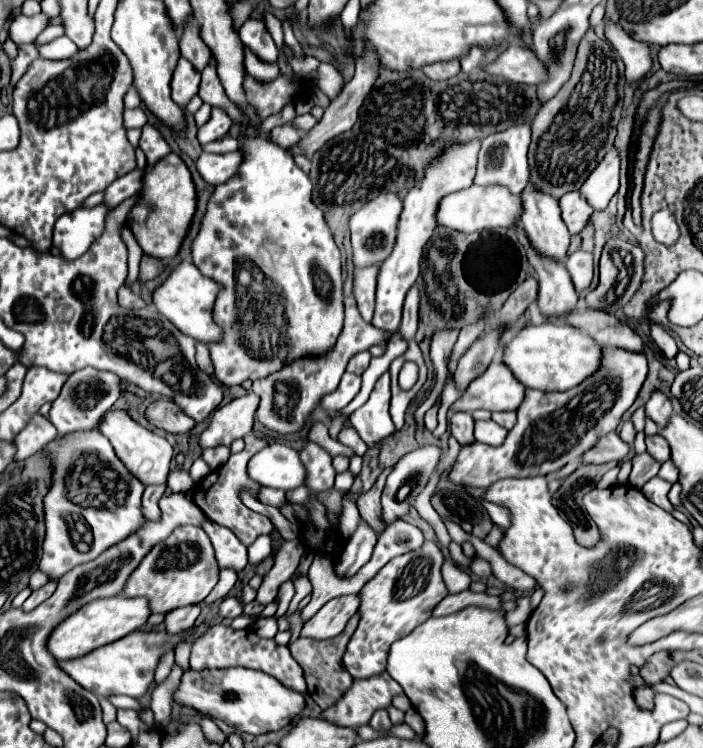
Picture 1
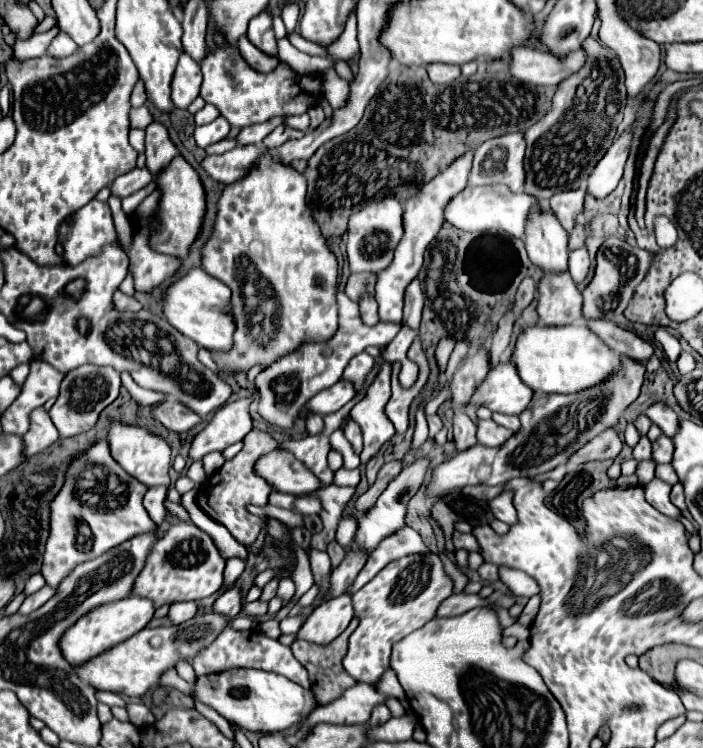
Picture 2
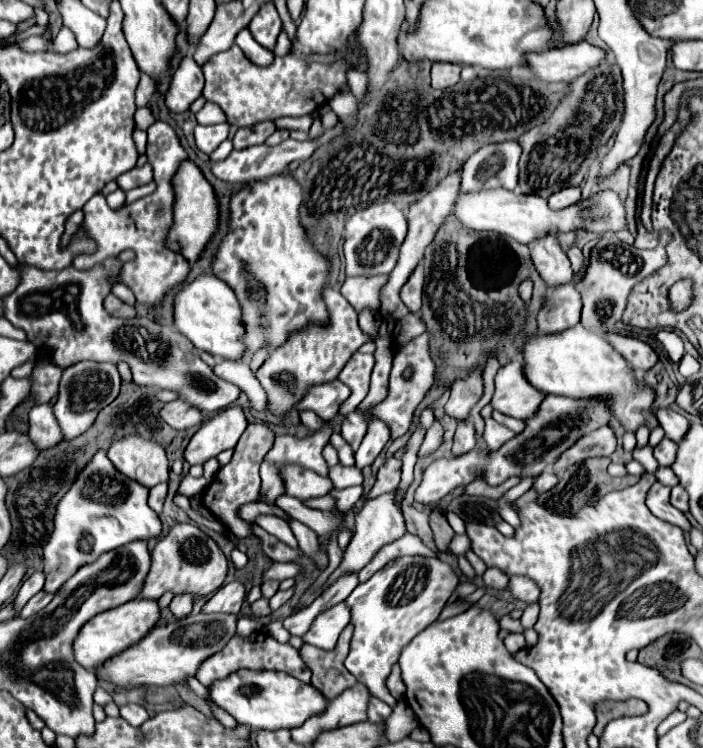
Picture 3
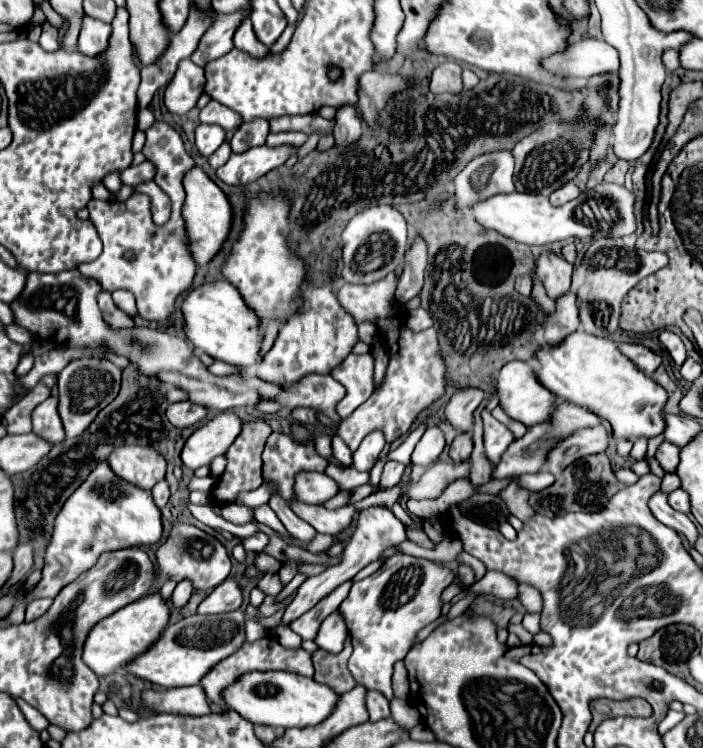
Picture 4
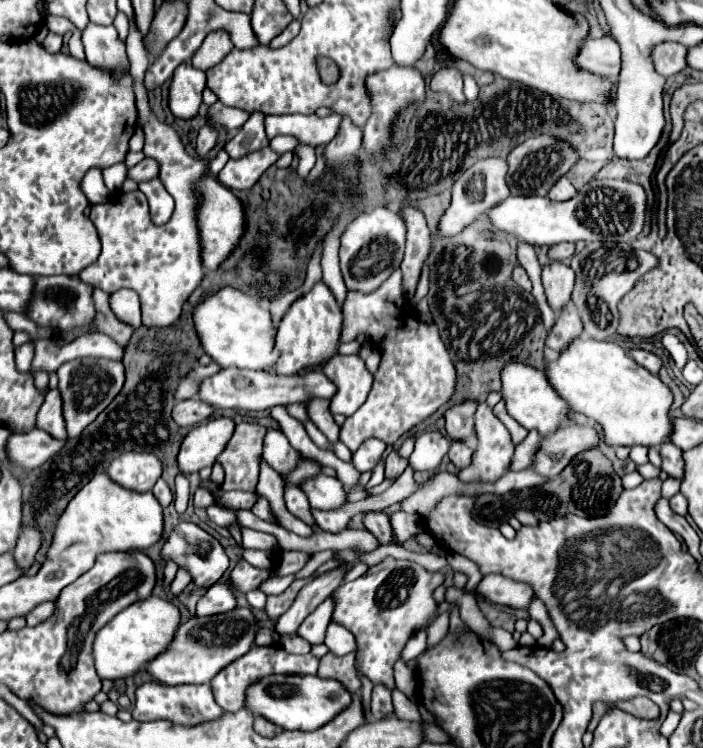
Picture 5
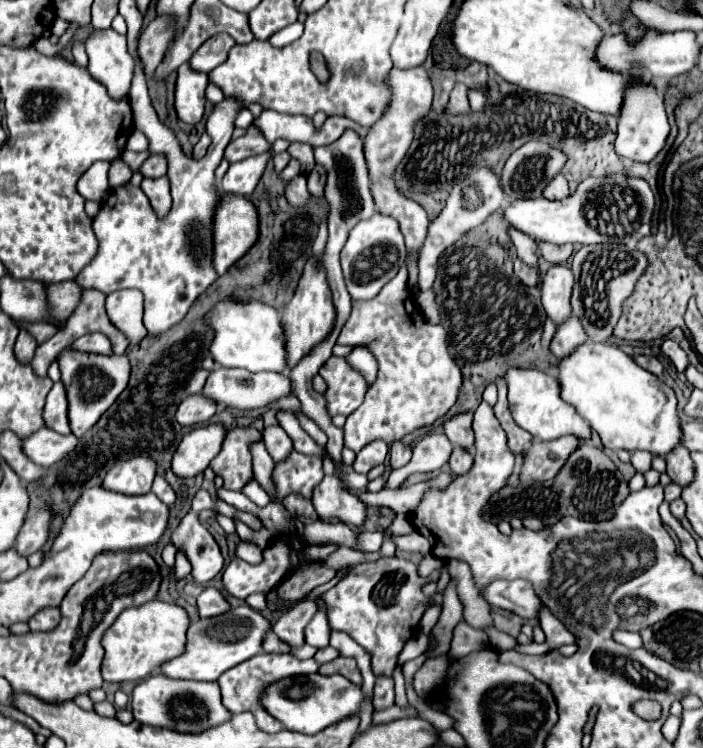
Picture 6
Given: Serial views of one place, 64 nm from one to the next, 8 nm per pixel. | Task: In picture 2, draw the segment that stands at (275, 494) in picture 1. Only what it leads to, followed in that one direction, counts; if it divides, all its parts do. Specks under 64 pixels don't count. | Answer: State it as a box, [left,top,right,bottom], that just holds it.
[268,492,294,510]

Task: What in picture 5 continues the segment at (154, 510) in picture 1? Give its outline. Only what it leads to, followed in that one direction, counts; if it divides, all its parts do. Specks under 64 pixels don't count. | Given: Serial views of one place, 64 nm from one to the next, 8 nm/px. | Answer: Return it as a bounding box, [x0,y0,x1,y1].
[152,478,172,508]

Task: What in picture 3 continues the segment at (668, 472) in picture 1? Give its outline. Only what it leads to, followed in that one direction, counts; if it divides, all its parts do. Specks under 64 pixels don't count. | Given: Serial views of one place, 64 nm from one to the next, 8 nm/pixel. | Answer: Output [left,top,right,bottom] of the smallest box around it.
[654,466,678,488]

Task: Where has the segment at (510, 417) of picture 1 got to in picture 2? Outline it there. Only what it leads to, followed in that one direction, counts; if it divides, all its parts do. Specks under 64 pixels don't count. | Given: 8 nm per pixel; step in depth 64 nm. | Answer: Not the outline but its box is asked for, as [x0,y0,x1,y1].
[492,414,520,432]

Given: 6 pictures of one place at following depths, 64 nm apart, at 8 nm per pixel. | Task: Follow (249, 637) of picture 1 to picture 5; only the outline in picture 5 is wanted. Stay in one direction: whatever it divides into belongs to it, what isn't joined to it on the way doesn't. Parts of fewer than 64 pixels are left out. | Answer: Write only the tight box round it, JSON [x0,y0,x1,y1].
[210,644,318,712]

